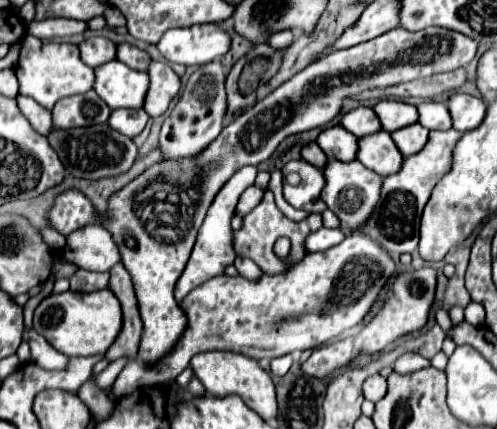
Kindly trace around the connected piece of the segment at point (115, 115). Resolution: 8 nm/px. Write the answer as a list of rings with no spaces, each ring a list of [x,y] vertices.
[[[117,109],[109,117],[109,125],[131,139],[145,129],[147,121],[149,121],[149,115],[143,109]]]

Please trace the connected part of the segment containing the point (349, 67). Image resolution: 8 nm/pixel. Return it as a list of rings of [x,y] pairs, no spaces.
[[[395,27],[377,39],[331,53],[293,75],[263,101],[257,101],[235,121],[231,121],[219,133],[217,141],[213,141],[213,145],[209,145],[209,149],[197,157],[197,161],[185,161],[181,169],[173,169],[169,161],[165,165],[159,161],[119,193],[115,193],[109,203],[109,209],[113,209],[113,221],[107,221],[103,227],[117,237],[121,263],[129,269],[135,283],[133,287],[143,319],[139,359],[153,367],[161,363],[183,337],[187,329],[187,315],[175,301],[175,285],[189,261],[197,229],[201,227],[213,197],[237,169],[269,159],[279,143],[289,135],[327,125],[341,113],[343,103],[353,95],[465,67],[475,53],[477,43],[457,31],[433,27],[409,33],[401,27]]]

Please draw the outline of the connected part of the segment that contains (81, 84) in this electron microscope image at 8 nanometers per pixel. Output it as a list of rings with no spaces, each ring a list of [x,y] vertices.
[[[29,35],[29,41],[25,41],[25,49],[21,51],[21,61],[17,63],[15,73],[19,79],[19,93],[33,97],[39,105],[47,109],[53,109],[59,99],[91,91],[95,83],[95,71],[81,61],[77,45],[41,43],[33,35]]]

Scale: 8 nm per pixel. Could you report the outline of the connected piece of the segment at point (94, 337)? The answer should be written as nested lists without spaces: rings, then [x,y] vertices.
[[[109,289],[93,293],[65,291],[59,295],[49,295],[39,303],[33,317],[35,331],[67,357],[105,355],[105,351],[113,345],[113,341],[121,333],[121,325],[123,325],[121,303]]]

